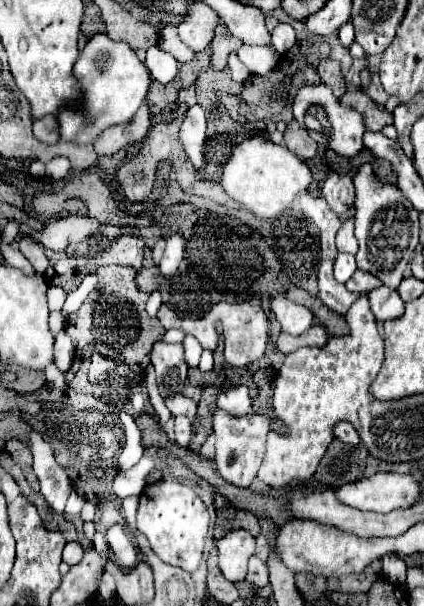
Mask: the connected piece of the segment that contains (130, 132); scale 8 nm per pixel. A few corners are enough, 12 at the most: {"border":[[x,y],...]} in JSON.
{"border":[[149,106],[129,124],[117,124],[95,142],[97,156],[143,142],[151,132]]}

